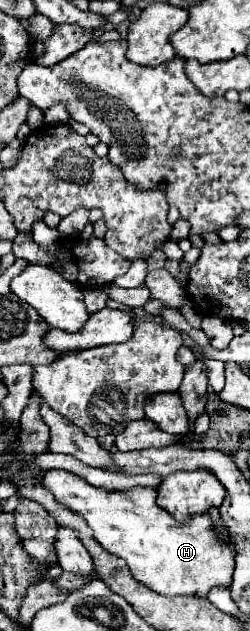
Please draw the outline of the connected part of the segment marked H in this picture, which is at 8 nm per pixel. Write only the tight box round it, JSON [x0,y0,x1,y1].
[44,470,234,596]

